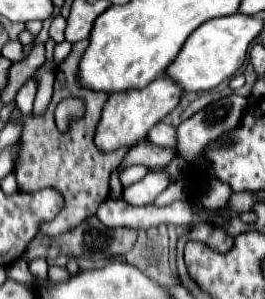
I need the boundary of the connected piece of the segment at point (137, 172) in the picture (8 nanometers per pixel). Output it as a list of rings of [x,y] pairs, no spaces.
[[[130,166],[130,168],[126,168],[126,170],[120,174],[120,180],[122,180],[124,186],[130,186],[130,184],[142,180],[142,178],[146,176],[146,172],[148,172],[146,166]]]

